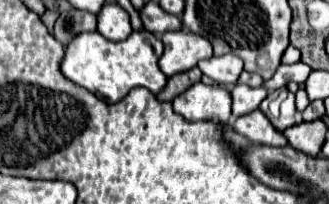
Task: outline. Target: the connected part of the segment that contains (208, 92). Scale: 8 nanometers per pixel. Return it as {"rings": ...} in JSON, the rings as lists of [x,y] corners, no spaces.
{"rings":[[[190,85],[174,101],[174,111],[186,121],[220,121],[228,125],[230,121],[230,93],[220,85]]]}

